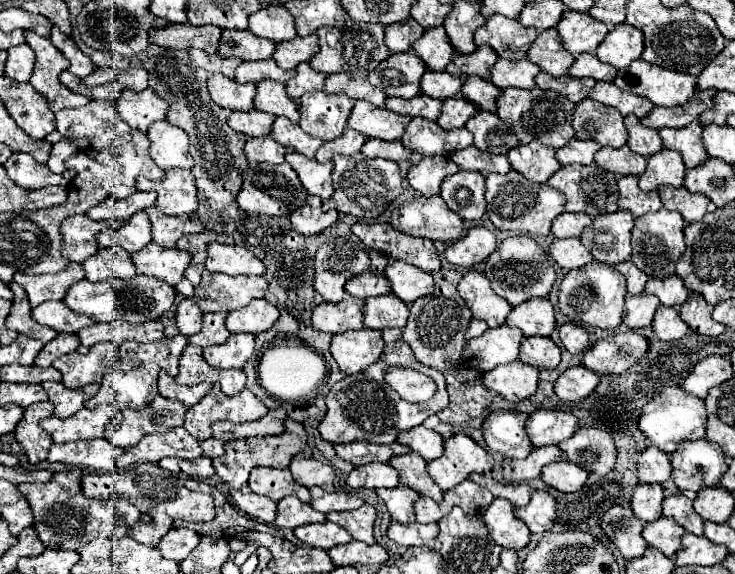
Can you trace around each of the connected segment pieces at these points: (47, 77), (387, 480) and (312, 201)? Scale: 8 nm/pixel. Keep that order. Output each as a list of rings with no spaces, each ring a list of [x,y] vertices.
[[[24,32],[26,36],[26,44],[36,52],[36,66],[30,78],[30,84],[48,98],[50,108],[54,112],[62,110],[62,108],[80,108],[86,106],[90,100],[68,90],[60,80],[60,72],[68,68],[68,60],[64,58],[64,54],[60,54],[60,50],[56,50],[56,46],[52,46],[50,38],[42,38],[34,32]]]
[[[368,464],[354,468],[346,484],[350,488],[394,488],[398,486],[398,472],[390,464]]]
[[[308,196],[306,204],[300,210],[296,210],[296,214],[292,214],[290,220],[294,230],[300,234],[320,234],[338,220],[338,212],[324,212],[322,200],[316,196]]]

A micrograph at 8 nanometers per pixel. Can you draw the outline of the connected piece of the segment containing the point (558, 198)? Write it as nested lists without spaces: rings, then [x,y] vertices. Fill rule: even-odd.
[[[510,170],[504,176],[488,174],[486,176],[486,216],[492,220],[492,224],[500,230],[510,230],[514,234],[526,234],[526,236],[548,236],[552,220],[564,212],[564,194],[550,188],[548,184],[536,184],[518,174],[516,170]]]

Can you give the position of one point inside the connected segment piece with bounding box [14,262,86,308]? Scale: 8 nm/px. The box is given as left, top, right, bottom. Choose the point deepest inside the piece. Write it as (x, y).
(48, 286)

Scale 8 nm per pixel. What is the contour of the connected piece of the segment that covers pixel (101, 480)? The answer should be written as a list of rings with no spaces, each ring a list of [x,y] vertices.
[[[140,464],[132,470],[118,470],[118,472],[106,472],[106,474],[84,474],[82,480],[82,492],[88,498],[108,498],[110,494],[118,494],[128,498],[140,512],[148,512],[154,518],[152,526],[144,526],[138,522],[130,536],[136,538],[140,544],[156,546],[164,534],[172,528],[174,520],[186,520],[186,522],[210,522],[216,516],[214,500],[210,494],[202,492],[190,492],[184,488],[184,480],[168,470],[162,470],[158,464]]]

